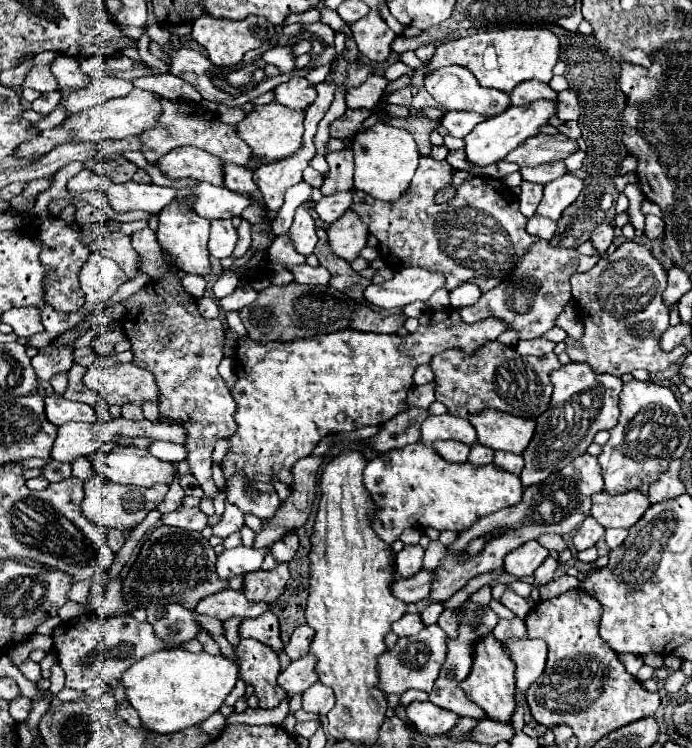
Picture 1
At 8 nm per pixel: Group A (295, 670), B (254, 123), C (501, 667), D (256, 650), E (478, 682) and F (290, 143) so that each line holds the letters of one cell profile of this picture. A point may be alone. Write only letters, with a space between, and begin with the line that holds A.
A
B F
C E
D

